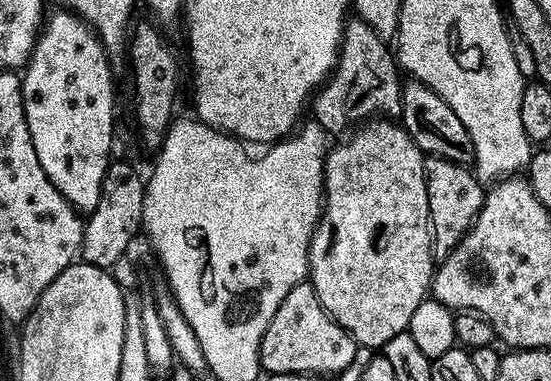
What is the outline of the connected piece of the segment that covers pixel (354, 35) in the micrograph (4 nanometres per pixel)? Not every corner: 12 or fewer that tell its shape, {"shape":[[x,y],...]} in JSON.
{"shape":[[346,20],[337,66],[311,98],[326,134],[400,118],[386,40]]}

